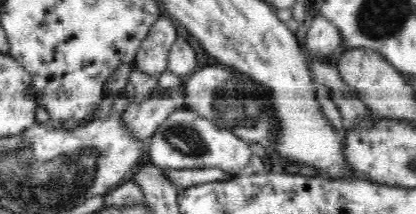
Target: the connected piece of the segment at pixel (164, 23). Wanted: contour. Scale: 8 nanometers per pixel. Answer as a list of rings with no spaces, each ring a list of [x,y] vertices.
[[[163,16],[155,19],[135,57],[136,69],[160,77],[167,69],[169,53],[177,37],[176,27],[170,19]]]

